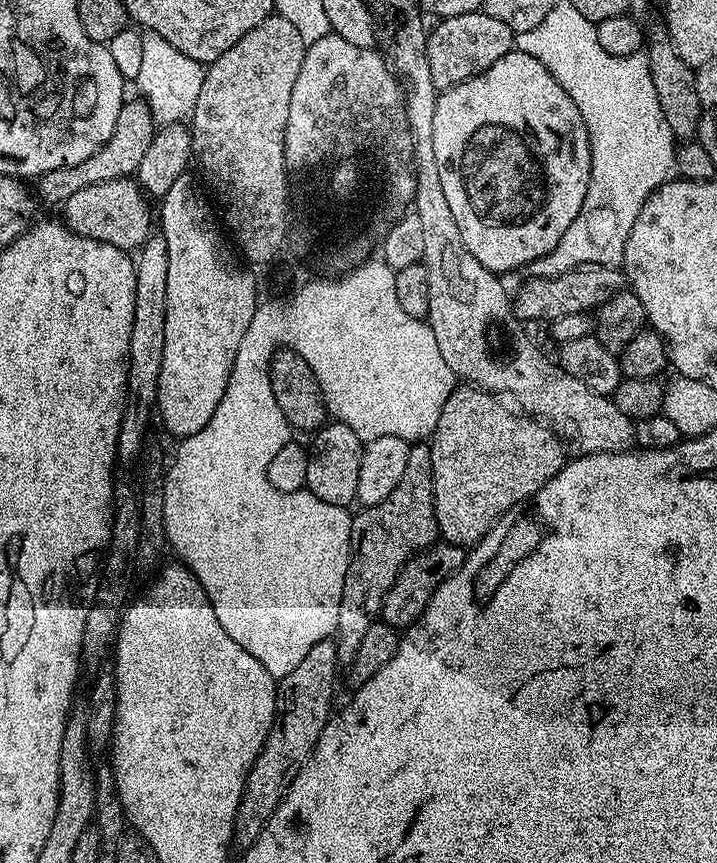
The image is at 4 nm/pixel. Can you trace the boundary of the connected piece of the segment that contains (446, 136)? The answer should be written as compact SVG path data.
M515 50L498 58L498 62L490 66L490 70L466 82L455 84L453 88L443 89L437 95L434 106L434 158L438 166L438 179L442 181L442 190L446 194L446 206L450 206L450 210L454 213L454 222L458 222L458 230L462 234L462 242L466 250L470 250L470 254L474 254L474 258L478 258L478 262L486 270L497 274L512 272L515 268L526 267L527 264L528 267L535 265L536 261L550 254L554 246L558 246L562 234L566 234L570 222L574 222L574 218L578 218L582 210L592 165L586 122L582 122L582 114L578 114L578 106L574 106L570 94L566 94L566 90L558 86L550 70L546 70L546 66L538 62L538 58L530 58L530 54Z

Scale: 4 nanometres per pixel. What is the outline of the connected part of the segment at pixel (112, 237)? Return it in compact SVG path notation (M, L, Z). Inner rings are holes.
M135 179L111 180L105 184L86 186L78 190L78 194L70 194L70 198L62 205L62 220L77 236L125 250L136 250L148 239L154 228L154 208L148 203L149 197Z

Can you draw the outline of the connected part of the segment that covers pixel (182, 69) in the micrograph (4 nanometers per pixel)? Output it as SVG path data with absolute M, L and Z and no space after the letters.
M144 32L141 69L135 85L142 92L141 97L159 125L181 123L191 115L202 83L205 82L206 72L205 65L182 54L161 35Z

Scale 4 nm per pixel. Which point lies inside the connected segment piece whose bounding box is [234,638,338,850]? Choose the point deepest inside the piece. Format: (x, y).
(304, 697)

